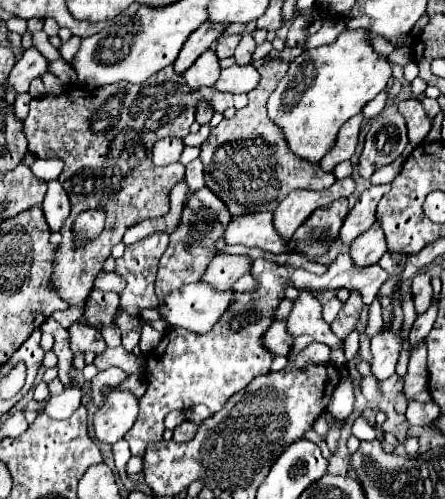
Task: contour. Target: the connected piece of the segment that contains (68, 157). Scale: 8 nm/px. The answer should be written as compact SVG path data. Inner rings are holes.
M164 67L154 75L156 83L142 83L142 85L132 85L132 83L116 83L108 87L100 87L98 91L90 93L82 85L74 83L68 85L62 95L42 95L30 101L30 113L24 121L24 135L28 139L28 151L32 153L42 153L42 157L58 157L64 161L64 169L60 173L60 183L66 189L72 211L70 217L64 221L60 233L62 241L56 247L54 255L54 267L52 267L52 277L50 277L50 287L62 297L62 301L68 303L66 311L54 311L52 317L62 325L70 327L72 321L78 321L84 313L86 299L92 293L92 283L96 275L102 271L104 261L110 257L112 247L122 241L124 233L128 227L152 219L152 217L162 217L170 209L168 201L168 191L184 177L184 165L182 163L172 163L164 167L156 167L152 163L152 145L162 139L162 137L186 137L190 131L190 125L194 123L194 109L196 103L206 99L212 103L212 109L218 113L224 113L224 109L232 107L232 95L220 93L214 87L204 87L200 91L188 91L184 87L184 77L176 75L172 67ZM90 207L104 207L108 215L108 223L104 227L104 233L96 243L88 243L84 251L72 251L72 223L80 211L86 211Z

